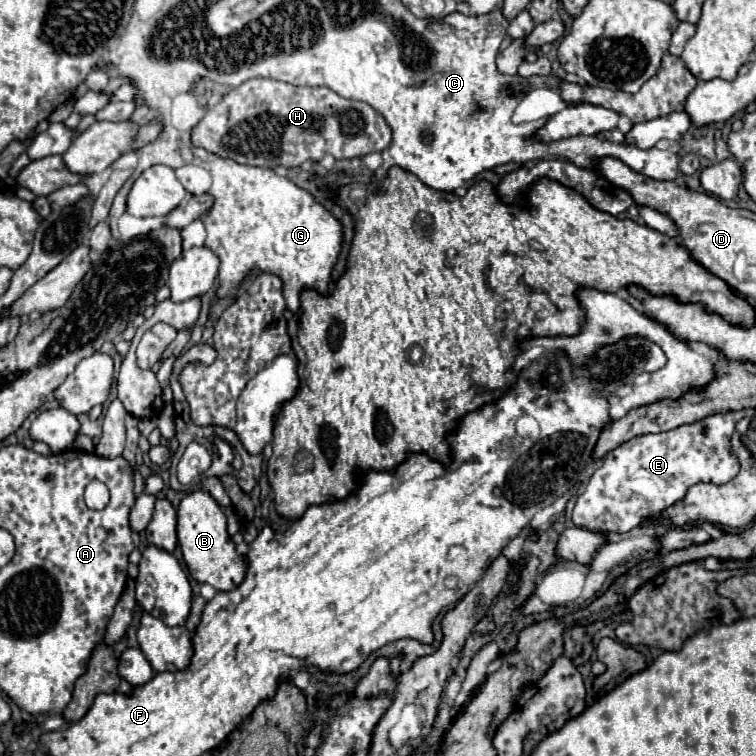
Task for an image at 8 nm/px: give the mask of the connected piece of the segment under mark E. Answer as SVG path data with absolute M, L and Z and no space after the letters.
M748 410L714 414L668 432L634 436L610 450L604 456L604 464L592 474L584 494L578 496L572 510L572 522L586 530L624 534L636 528L642 518L658 514L684 498L692 484L722 484L732 480L738 474L740 464L732 452L730 436L734 426L748 416L746 412Z

